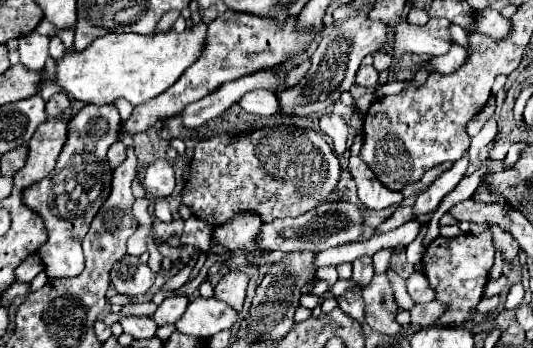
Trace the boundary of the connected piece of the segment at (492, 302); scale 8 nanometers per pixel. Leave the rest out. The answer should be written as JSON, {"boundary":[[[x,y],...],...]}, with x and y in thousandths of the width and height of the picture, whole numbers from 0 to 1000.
{"boundary":[[[929,848],[929,853],[906,853],[906,865],[897,871],[893,891],[901,899],[916,899],[929,891],[936,876],[940,876],[940,853]]]}

